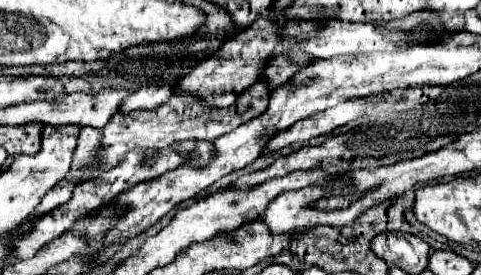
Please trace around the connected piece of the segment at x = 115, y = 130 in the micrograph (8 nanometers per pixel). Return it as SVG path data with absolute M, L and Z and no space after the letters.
M258 81L254 83L254 87L248 87L246 91L242 91L242 95L238 95L236 103L230 107L202 107L202 99L198 99L198 95L186 95L186 93L174 93L166 103L162 103L160 107L152 109L152 111L132 111L132 113L116 113L112 115L110 123L106 123L104 137L102 137L102 151L98 153L98 157L94 159L94 163L84 169L88 173L94 171L108 171L114 165L118 165L118 161L124 157L124 153L132 151L132 149L164 149L170 147L174 141L190 141L190 139L206 139L206 141L214 141L218 137L222 137L224 133L230 133L232 129L236 129L238 125L246 123L248 119L254 119L256 115L264 113L270 101L270 89L266 81Z

